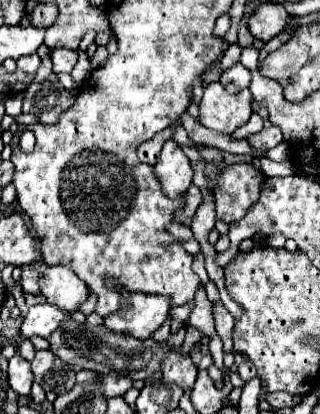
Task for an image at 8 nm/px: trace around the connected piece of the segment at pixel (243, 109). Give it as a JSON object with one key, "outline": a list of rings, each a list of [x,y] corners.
{"outline":[[[218,81],[204,87],[204,95],[200,101],[198,121],[204,127],[222,133],[234,133],[242,127],[252,115],[252,97],[250,91],[244,89],[238,95],[226,93]]]}

